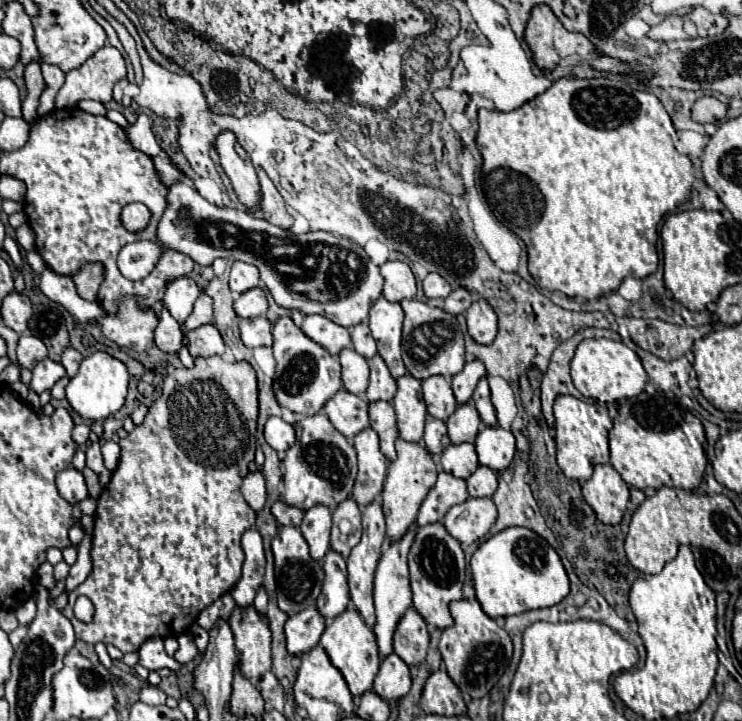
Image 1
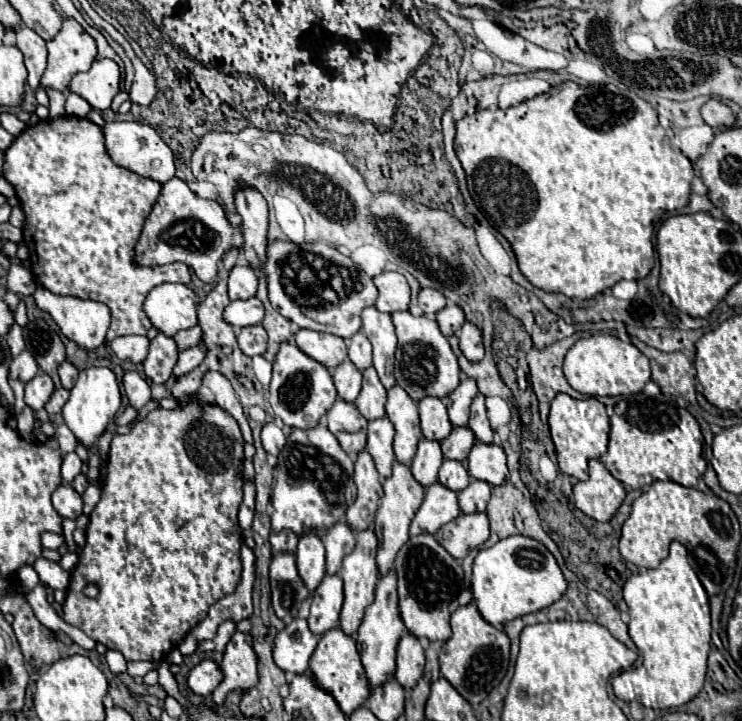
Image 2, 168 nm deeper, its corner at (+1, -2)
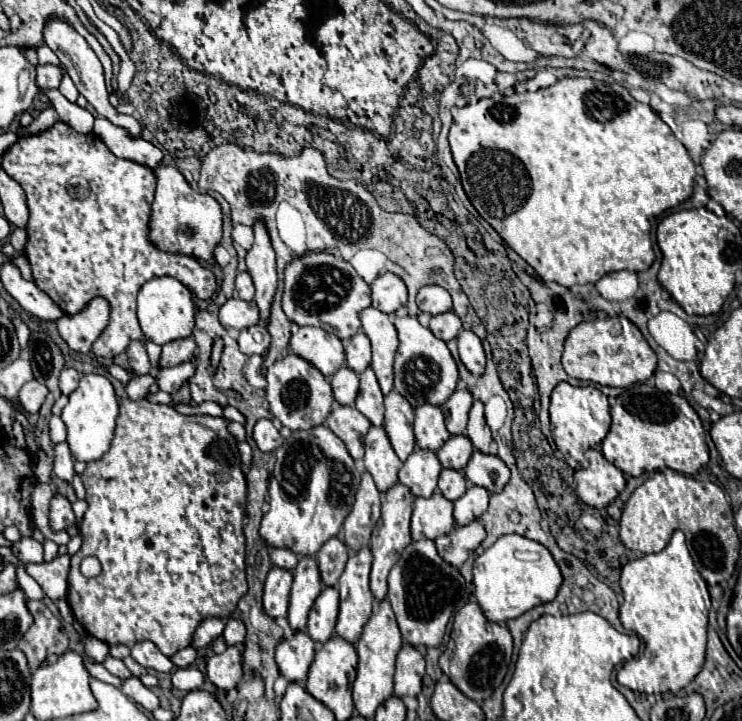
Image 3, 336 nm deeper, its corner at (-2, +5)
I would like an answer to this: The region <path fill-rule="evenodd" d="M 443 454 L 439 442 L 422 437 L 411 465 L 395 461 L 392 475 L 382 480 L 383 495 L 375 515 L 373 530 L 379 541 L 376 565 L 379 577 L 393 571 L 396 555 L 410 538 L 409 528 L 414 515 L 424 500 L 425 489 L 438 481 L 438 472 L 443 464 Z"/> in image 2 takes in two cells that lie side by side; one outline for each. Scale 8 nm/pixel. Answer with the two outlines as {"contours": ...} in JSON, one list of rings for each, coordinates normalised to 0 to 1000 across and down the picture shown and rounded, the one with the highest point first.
{"contours":[[[[569,606],[563,612],[558,637],[551,645],[558,666],[573,678],[586,671],[590,667],[590,655],[597,638],[600,637],[592,613]]],[[[532,639],[528,659],[515,666],[516,687],[505,714],[503,735],[511,750],[507,784],[511,800],[530,792],[534,770],[553,746],[551,732],[558,714],[571,693],[573,677],[555,660],[551,645]]]]}

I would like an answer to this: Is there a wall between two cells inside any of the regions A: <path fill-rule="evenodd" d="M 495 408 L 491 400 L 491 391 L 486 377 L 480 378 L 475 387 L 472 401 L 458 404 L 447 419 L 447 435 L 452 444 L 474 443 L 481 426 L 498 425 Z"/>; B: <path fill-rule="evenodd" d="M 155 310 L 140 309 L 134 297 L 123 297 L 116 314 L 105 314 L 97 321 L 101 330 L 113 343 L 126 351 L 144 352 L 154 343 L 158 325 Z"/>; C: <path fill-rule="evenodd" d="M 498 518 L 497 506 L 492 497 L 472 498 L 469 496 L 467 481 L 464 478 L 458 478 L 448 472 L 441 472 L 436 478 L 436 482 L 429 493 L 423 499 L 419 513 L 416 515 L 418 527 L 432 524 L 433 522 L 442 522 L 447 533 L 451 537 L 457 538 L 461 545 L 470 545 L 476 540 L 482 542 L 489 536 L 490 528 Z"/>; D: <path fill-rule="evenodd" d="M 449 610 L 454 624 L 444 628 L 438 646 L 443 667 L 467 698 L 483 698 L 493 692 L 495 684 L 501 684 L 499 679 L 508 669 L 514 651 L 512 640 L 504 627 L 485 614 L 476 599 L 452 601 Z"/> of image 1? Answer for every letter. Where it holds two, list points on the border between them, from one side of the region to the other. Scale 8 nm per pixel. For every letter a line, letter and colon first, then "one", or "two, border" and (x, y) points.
A: two, border (472, 401), (471, 403), (482, 425)
B: one
C: two, border (469, 497), (453, 505), (444, 514), (442, 521)
D: one

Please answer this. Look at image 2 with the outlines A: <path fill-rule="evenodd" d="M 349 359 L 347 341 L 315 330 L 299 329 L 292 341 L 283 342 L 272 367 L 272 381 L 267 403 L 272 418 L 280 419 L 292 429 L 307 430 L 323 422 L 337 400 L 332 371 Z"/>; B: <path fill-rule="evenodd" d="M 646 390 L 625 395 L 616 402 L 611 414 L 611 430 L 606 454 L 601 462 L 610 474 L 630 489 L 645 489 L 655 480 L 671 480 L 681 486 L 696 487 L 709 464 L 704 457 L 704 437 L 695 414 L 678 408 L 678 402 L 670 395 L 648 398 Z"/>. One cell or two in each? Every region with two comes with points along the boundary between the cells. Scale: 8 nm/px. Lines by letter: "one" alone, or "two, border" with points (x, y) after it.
A: two, border (291, 341), (311, 357), (331, 372)
B: one

